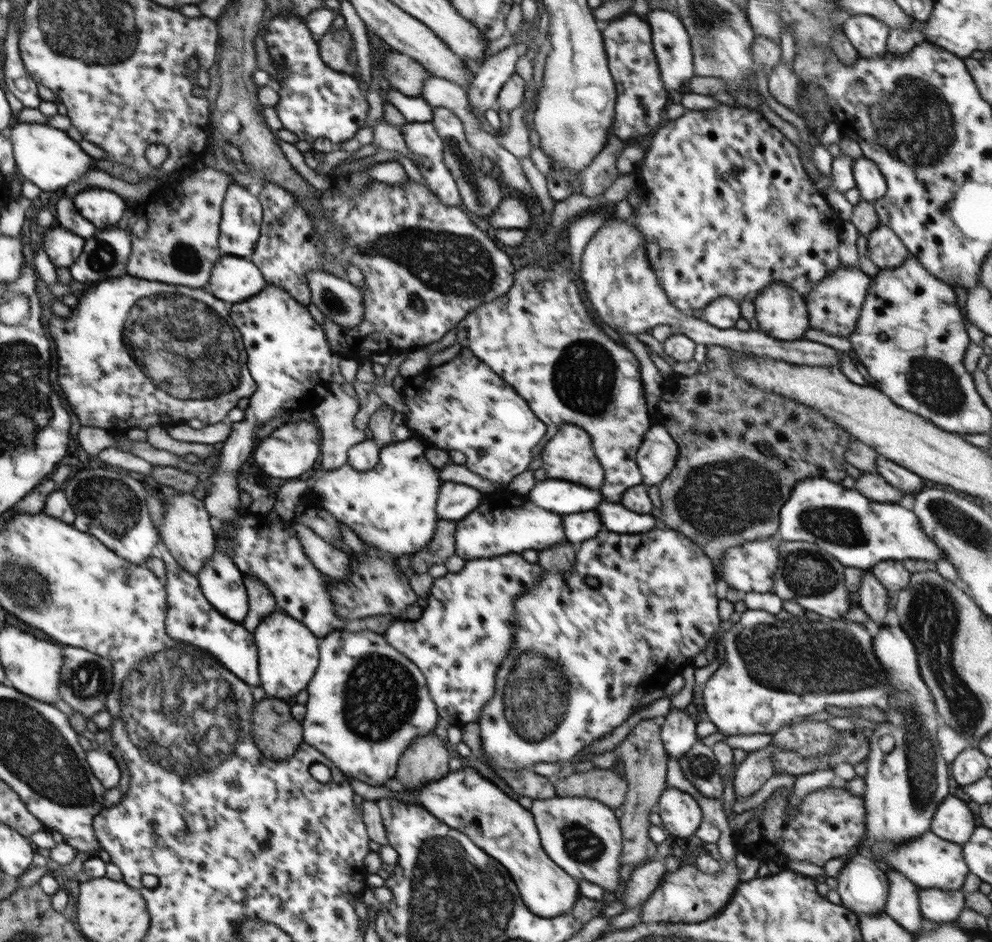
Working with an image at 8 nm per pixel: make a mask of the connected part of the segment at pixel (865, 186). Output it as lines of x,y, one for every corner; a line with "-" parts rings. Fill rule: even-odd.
860,157
853,164
855,187
864,201
875,201
882,198
887,191
887,182
875,162

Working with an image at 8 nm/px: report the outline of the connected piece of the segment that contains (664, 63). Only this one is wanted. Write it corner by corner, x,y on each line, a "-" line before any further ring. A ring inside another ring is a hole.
652,9
647,14
647,20
651,25
653,47
661,68
661,77
666,90
676,90
682,86
684,80
695,76
694,57
688,31
682,21
674,13
663,9

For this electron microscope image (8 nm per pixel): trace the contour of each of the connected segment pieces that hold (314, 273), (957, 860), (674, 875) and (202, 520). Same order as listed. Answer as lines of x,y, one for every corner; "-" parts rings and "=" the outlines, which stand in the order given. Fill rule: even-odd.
311,270
307,277
312,302
325,316
343,327
358,327
364,316
359,287
320,270
=
931,831
916,837
916,840
902,842
898,848
888,852
886,861
920,889
960,890
969,872
962,855
962,846
936,837
=
720,860
722,870
706,874
694,865
683,863
676,872
666,871
660,884
642,908
640,922
672,922
698,924
716,916
727,907
728,900
740,883
735,861
=
193,493
173,494
163,502
163,519
159,536
170,551
170,554
189,573
198,574
205,562
210,560
215,551
216,529
203,505
203,500
194,497

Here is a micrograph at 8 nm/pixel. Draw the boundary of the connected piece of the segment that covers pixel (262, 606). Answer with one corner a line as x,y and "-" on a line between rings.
246,575
243,577
243,583
247,590
249,609
246,619
241,625
253,634
260,621
277,610
277,602
272,591
261,582
261,579

